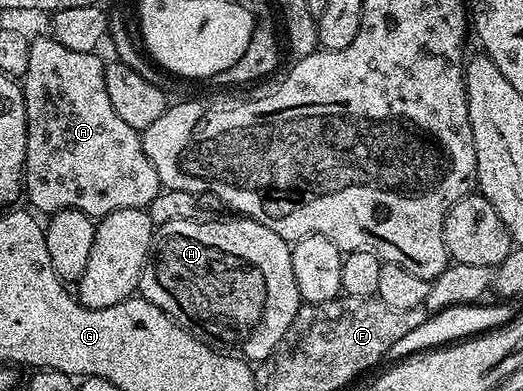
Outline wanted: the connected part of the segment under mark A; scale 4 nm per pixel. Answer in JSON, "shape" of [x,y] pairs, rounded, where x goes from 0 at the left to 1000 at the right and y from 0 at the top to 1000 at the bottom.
{"shape":[[[99,92],[65,95],[55,120],[59,146],[40,220],[52,317],[44,496],[50,509],[55,504],[54,524],[65,540],[80,537],[86,552],[105,550],[115,537],[149,537],[180,563],[235,532],[283,532],[312,483],[304,440],[296,440],[296,419],[281,409],[281,389],[273,389],[266,335],[222,292],[205,246],[203,161],[191,159],[184,136],[136,133],[136,123],[120,123]]]}

